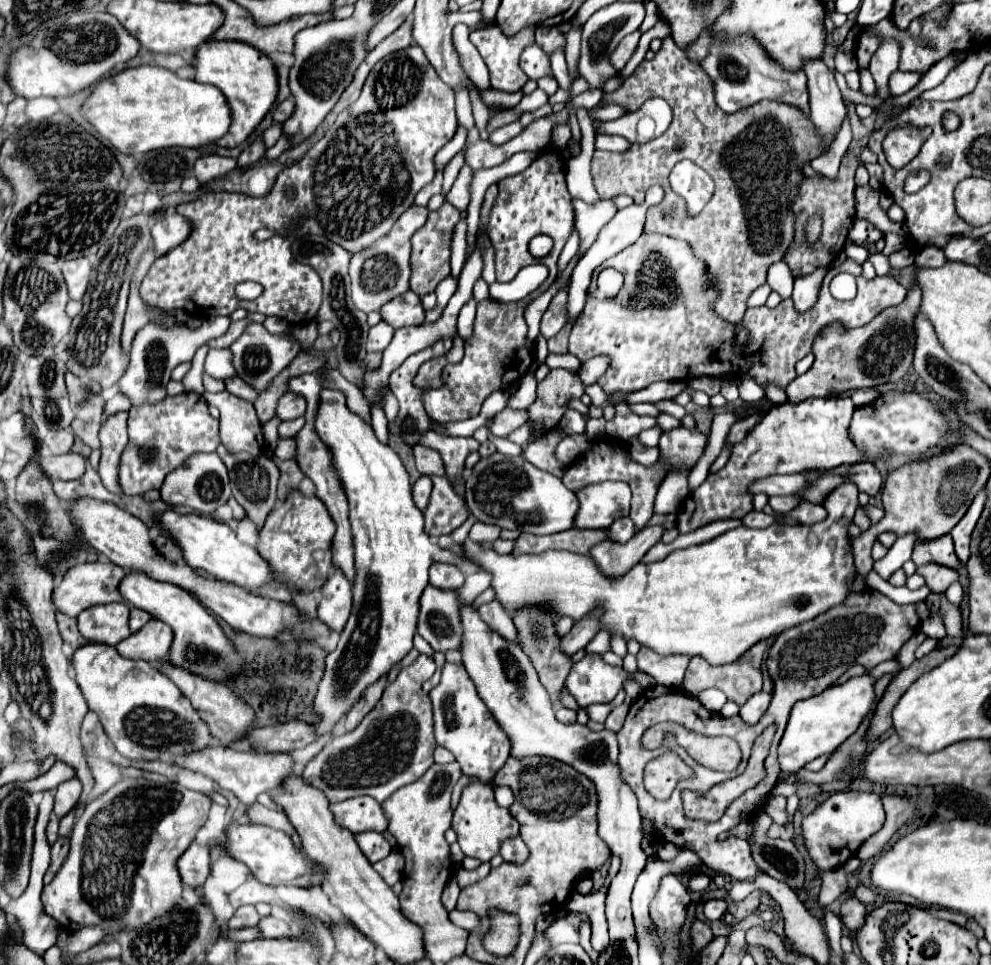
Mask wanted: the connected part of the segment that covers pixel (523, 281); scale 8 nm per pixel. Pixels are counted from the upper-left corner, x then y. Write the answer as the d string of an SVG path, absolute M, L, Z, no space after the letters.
M532 264L524 266L518 276L512 282L490 284L490 298L502 300L502 302L516 302L526 298L530 292L534 292L548 276L548 268L544 264Z

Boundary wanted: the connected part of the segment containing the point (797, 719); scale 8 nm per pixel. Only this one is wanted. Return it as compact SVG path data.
M870 674L850 678L840 686L826 688L822 694L794 704L784 736L778 746L778 762L782 776L790 776L822 754L834 752L848 736L852 736L874 704L874 678Z

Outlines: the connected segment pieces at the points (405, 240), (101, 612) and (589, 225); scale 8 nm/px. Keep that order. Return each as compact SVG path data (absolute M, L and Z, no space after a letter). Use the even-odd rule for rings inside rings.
M410 206L386 236L376 240L370 248L352 256L352 300L358 310L370 314L374 310L380 310L388 300L410 290L410 238L418 228L422 228L422 224L426 224L428 212L430 210L426 206Z
M122 602L92 606L80 612L78 630L90 642L104 642L116 646L130 636L128 630L128 606Z
M572 200L572 204L574 204L574 212L576 212L576 228L582 238L580 250L586 252L594 244L600 228L616 214L618 208L614 208L612 200L600 200L596 204Z

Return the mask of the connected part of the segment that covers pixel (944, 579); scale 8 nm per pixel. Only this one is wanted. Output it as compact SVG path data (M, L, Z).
M924 564L916 570L926 578L926 584L932 588L932 592L944 592L954 580L958 580L958 572L954 568L946 568L942 564Z

